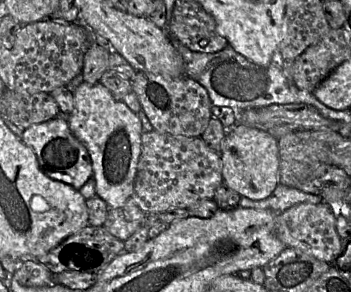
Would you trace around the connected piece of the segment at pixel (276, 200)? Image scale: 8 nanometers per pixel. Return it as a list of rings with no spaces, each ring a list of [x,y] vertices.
[[[278,184],[268,198],[264,200],[250,200],[249,198],[241,196],[238,206],[259,210],[267,209],[276,213],[281,213],[286,209],[303,202],[319,204],[322,203],[322,199],[317,195],[305,193],[296,188]]]

